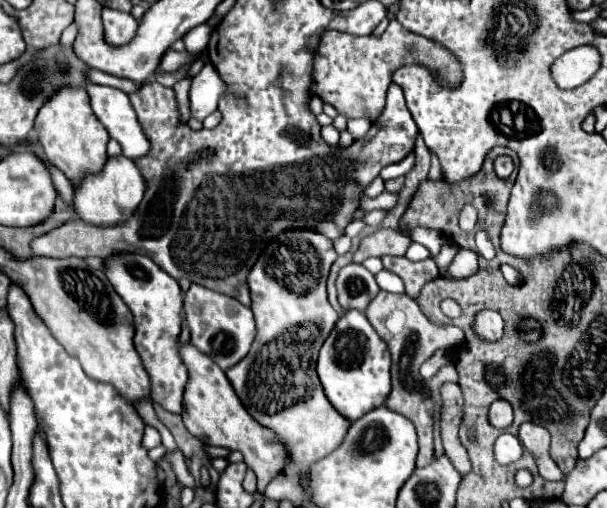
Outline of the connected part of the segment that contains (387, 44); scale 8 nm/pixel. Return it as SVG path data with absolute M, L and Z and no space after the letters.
M395 19L389 23L381 37L353 37L341 31L325 31L313 57L313 83L309 93L319 97L323 103L333 105L337 113L345 115L347 119L367 117L377 121L385 107L385 93L391 83L391 75L409 61L421 61L423 65L429 65L429 70L437 75L443 87L458 87L463 74L457 61L453 61L453 57L449 57L441 45L433 45L433 41L425 37L407 33L409 31Z

